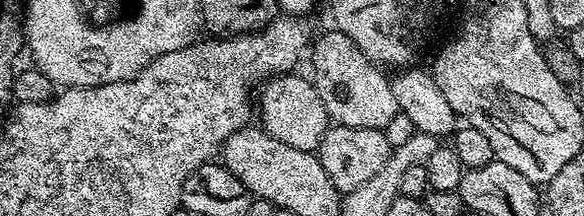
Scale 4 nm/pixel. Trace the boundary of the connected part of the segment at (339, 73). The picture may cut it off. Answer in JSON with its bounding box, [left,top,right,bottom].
[308,31,399,130]

